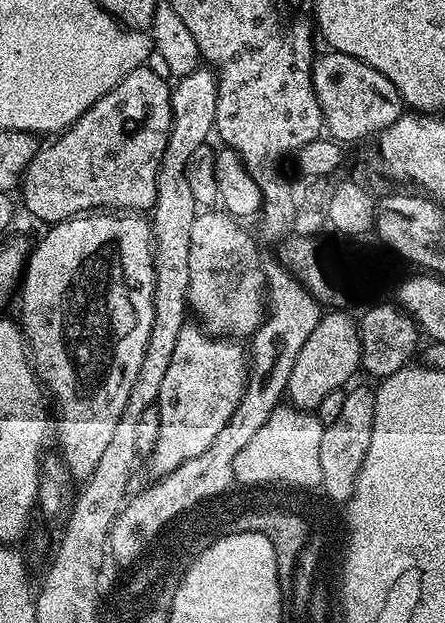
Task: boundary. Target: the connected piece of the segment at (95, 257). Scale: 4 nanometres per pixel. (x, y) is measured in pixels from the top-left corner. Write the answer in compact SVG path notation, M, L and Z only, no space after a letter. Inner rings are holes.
M96 211L91 215L71 217L68 221L58 221L52 229L29 252L26 268L22 278L22 288L19 290L20 317L22 336L26 342L27 352L30 354L30 364L43 388L52 392L52 401L56 404L54 433L60 440L58 452L64 459L64 468L76 479L91 477L94 467L98 467L98 459L102 459L102 451L106 451L114 429L118 428L120 416L130 398L134 379L138 378L139 367L142 364L143 352L146 351L147 337L150 335L151 324L154 320L152 306L152 291L155 287L155 271L152 267L152 233L149 222L140 215L117 215L112 211Z

